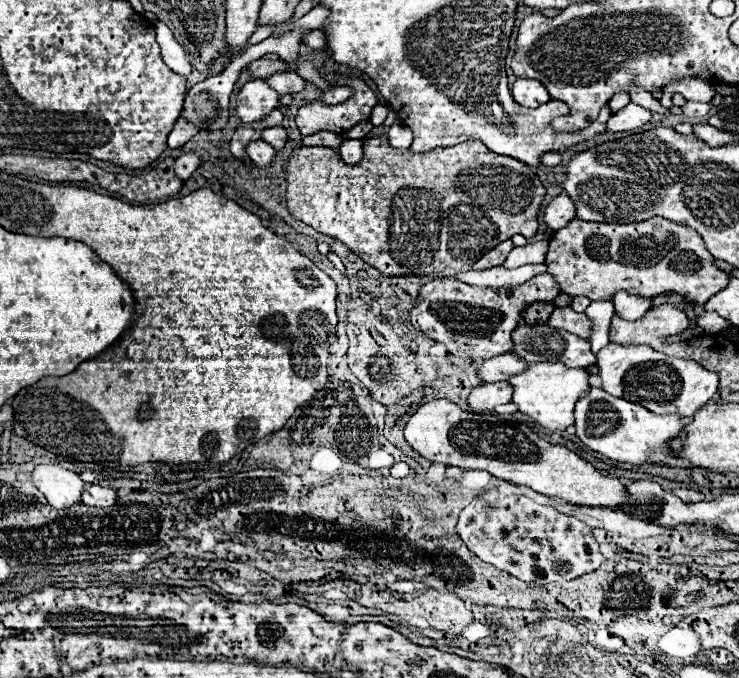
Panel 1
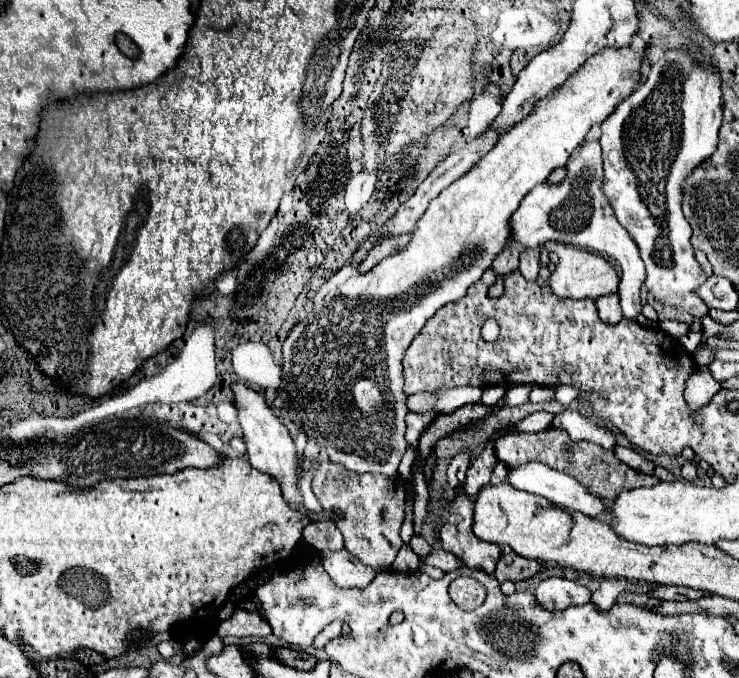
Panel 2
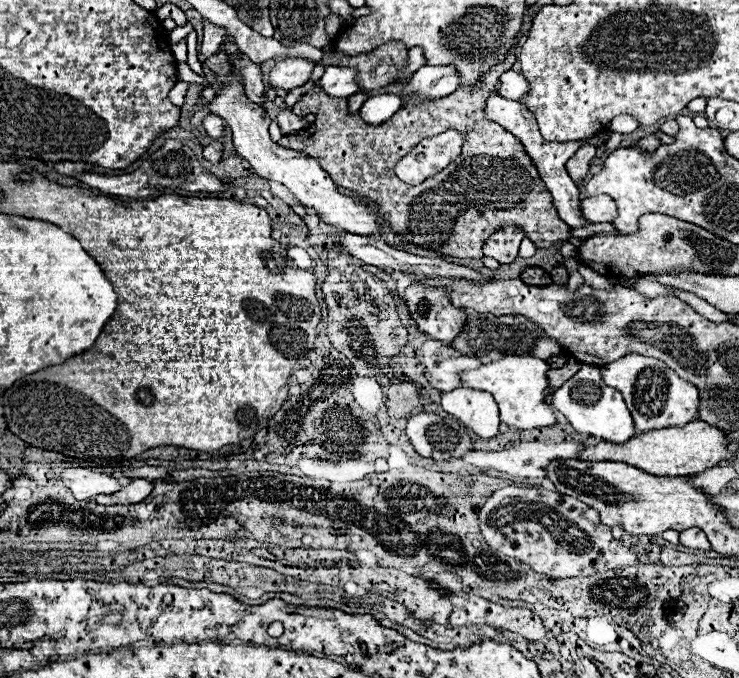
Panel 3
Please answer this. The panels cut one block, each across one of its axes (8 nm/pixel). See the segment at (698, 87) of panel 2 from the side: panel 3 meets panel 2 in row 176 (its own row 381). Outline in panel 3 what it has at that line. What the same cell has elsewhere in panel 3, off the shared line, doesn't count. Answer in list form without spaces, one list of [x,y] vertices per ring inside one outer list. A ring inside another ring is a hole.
[[[628,354],[600,368],[600,374],[608,386],[622,392],[628,410],[634,418],[636,430],[646,432],[646,430],[668,428],[668,426],[684,426],[696,420],[698,416],[698,402],[700,402],[698,390],[686,380],[680,380],[662,360],[640,356],[640,354]]]

